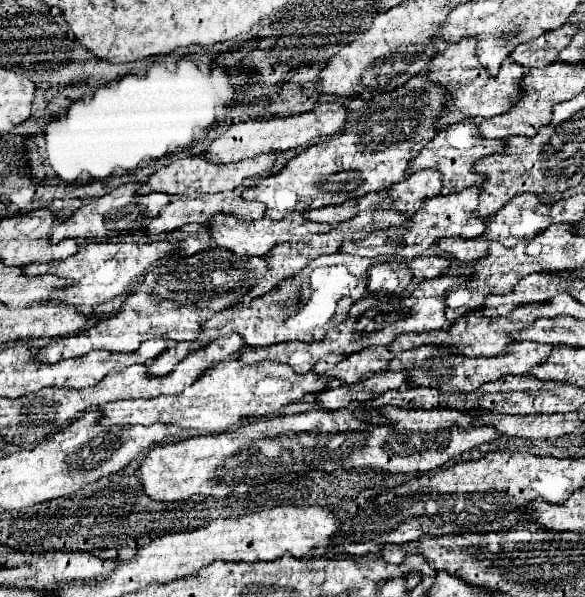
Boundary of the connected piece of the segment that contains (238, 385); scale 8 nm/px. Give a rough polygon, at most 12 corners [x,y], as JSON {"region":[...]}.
{"region":[[342,357],[220,361],[180,395],[106,403],[102,425],[220,433],[324,391]]}

